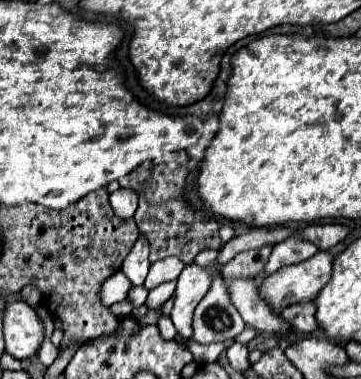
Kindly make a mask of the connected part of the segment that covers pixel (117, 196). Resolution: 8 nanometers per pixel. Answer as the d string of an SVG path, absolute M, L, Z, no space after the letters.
M118 188L116 192L110 194L110 204L112 204L112 210L116 212L118 218L128 220L136 212L138 194L134 190L128 190L128 188Z

